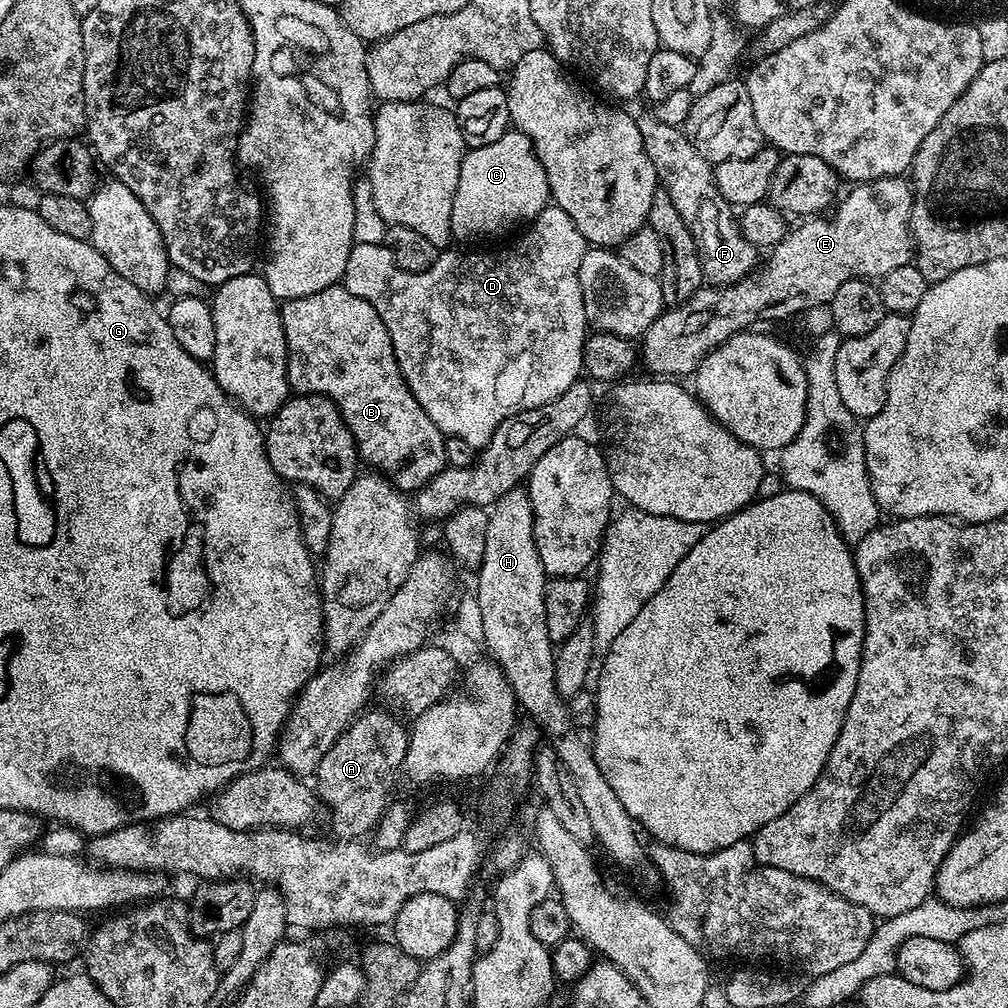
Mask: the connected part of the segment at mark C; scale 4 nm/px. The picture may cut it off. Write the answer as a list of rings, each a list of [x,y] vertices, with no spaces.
[[[507,130],[497,141],[465,151],[450,214],[452,234],[457,241],[496,236],[511,224],[535,220],[549,204],[546,170],[540,165],[531,141],[516,130]]]

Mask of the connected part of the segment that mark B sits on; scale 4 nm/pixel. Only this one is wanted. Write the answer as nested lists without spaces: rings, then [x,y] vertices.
[[[333,286],[326,290],[318,290],[318,294],[310,294],[306,298],[294,298],[293,300],[283,301],[280,314],[282,326],[285,328],[286,346],[288,347],[288,382],[291,391],[296,394],[320,396],[322,388],[330,390],[330,382],[326,378],[328,370],[330,370],[332,372],[332,392],[334,392],[332,401],[338,406],[338,410],[342,414],[350,434],[356,439],[356,451],[359,459],[363,463],[365,460],[366,463],[373,464],[371,466],[373,469],[378,470],[381,476],[387,477],[393,487],[399,488],[405,494],[415,494],[424,488],[426,482],[430,478],[434,478],[446,466],[446,450],[444,449],[446,437],[444,433],[438,430],[438,426],[434,426],[430,414],[426,414],[426,410],[422,410],[418,398],[414,398],[414,394],[408,389],[408,383],[404,380],[402,370],[396,361],[394,346],[390,342],[390,334],[386,330],[382,318],[378,318],[378,310],[374,310],[374,306],[370,306],[370,302],[358,298],[358,294],[350,294],[350,290],[346,290],[343,286]]]

